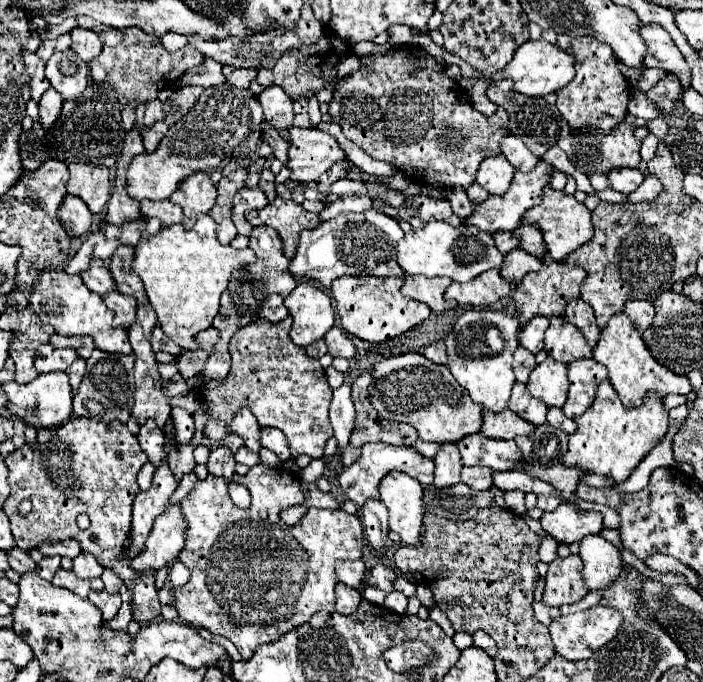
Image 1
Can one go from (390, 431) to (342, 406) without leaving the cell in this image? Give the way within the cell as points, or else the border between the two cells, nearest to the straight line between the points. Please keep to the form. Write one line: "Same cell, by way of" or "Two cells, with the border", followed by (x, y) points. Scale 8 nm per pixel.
Two cells, with the border (339, 453), (345, 452), (346, 448), (348, 448), (349, 441), (355, 426), (355, 408), (351, 397), (350, 381)

